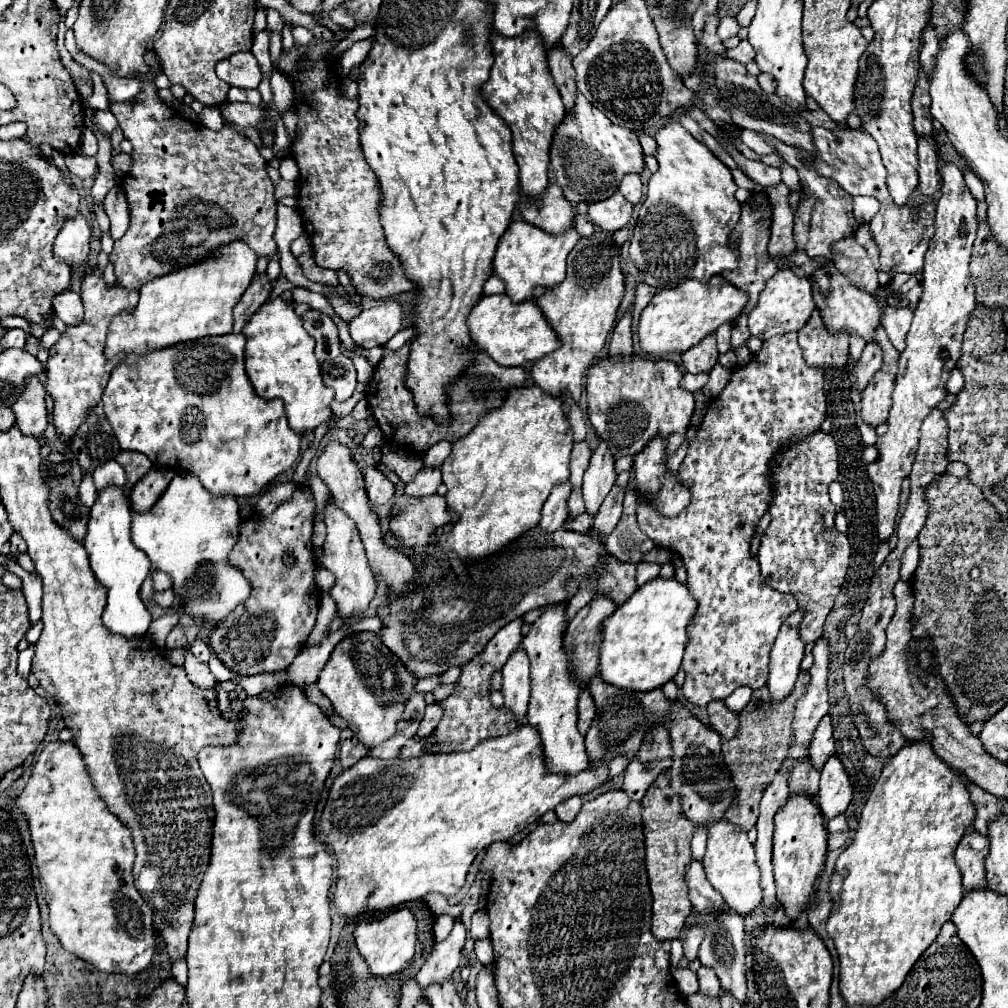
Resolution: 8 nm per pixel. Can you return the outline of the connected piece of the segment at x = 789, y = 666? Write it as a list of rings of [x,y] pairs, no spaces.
[[[796,610],[792,616],[788,616],[770,652],[770,674],[766,686],[770,690],[772,704],[782,702],[788,696],[800,672],[800,662],[804,658],[804,642],[798,636],[798,624],[802,612],[804,610]]]

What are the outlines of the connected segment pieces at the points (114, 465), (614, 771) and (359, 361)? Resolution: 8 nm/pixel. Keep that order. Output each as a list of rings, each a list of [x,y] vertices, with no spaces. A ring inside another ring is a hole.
[[[106,462],[100,468],[94,470],[92,474],[96,490],[104,490],[108,486],[124,486],[126,482],[126,474],[124,468],[118,462]]]
[[[622,756],[613,758],[608,764],[609,778],[613,778],[620,773],[622,773],[630,763],[627,758],[622,758]]]
[[[350,352],[347,356],[352,358],[356,366],[357,381],[363,384],[368,383],[372,378],[373,371],[367,359],[363,356],[356,356],[353,352]]]

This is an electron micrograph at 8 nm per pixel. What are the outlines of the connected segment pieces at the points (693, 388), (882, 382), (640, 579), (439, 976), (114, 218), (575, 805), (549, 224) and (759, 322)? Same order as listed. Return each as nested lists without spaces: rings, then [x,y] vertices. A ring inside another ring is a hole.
[[[684,372],[682,380],[680,380],[680,386],[688,392],[698,392],[704,388],[704,384],[708,382],[708,374],[706,372],[700,372],[700,374],[690,374],[690,372]]]
[[[880,370],[870,380],[868,388],[862,392],[860,418],[864,422],[868,422],[872,428],[876,428],[882,422],[886,422],[888,408],[892,404],[892,400],[890,400],[892,388],[894,388],[894,376],[888,374],[888,372],[884,372],[884,370]]]
[[[640,562],[640,564],[638,564],[638,572],[636,572],[636,582],[638,582],[638,584],[646,584],[648,580],[656,578],[658,574],[660,574],[660,566],[658,566],[658,564]]]
[[[456,920],[450,936],[436,944],[430,958],[424,962],[420,972],[416,974],[416,982],[420,988],[428,988],[430,984],[442,984],[452,978],[452,972],[460,964],[460,952],[466,942],[466,928],[460,920]]]
[[[119,187],[112,188],[104,199],[104,209],[110,221],[113,240],[121,238],[129,226],[129,209],[126,196]]]
[[[572,796],[572,798],[564,800],[564,802],[560,802],[554,812],[556,812],[558,820],[570,822],[570,820],[576,818],[576,814],[580,812],[580,808],[582,808],[582,796]]]
[[[556,184],[548,186],[548,192],[544,194],[544,200],[536,204],[536,208],[520,208],[522,220],[542,228],[546,234],[552,236],[562,236],[574,226],[574,206],[564,200],[564,194]]]
[[[778,270],[768,282],[766,288],[760,292],[756,308],[748,314],[748,330],[752,336],[760,340],[768,340],[772,336],[782,336],[786,332],[798,332],[808,316],[814,310],[814,298],[812,298],[812,286],[806,278],[796,276],[792,270]]]

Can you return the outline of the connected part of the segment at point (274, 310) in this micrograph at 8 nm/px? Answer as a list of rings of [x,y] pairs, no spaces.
[[[282,298],[262,304],[248,320],[242,334],[246,336],[246,374],[256,394],[264,400],[280,398],[286,406],[290,428],[296,434],[302,436],[304,432],[312,432],[320,424],[332,420],[334,412],[330,404],[334,400],[334,392],[322,384],[320,364],[314,356],[314,340],[304,330],[294,306],[282,302]]]

